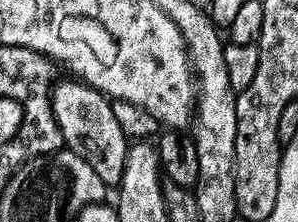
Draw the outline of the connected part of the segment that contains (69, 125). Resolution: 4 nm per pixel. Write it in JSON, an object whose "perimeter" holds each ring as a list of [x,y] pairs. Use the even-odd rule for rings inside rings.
{"perimeter":[[[60,79],[51,90],[51,109],[63,135],[64,145],[81,158],[85,158],[85,162],[93,166],[93,171],[96,172],[97,178],[101,178],[101,182],[118,186],[121,174],[125,174],[129,138],[123,133],[113,114],[111,100],[78,79],[66,79]]]}

